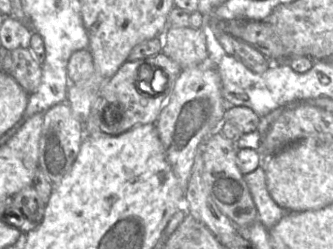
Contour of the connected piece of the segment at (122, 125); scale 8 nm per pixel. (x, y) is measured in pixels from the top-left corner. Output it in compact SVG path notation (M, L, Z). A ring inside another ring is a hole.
M163 52L135 61L127 60L124 62L96 96L90 115L83 124L84 135L105 133L116 136L137 125L155 124L181 70L180 65ZM143 64L150 65L154 69L159 69L165 75L166 85L163 91L151 96L139 89L138 71Z

